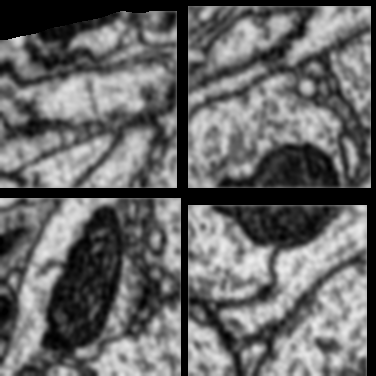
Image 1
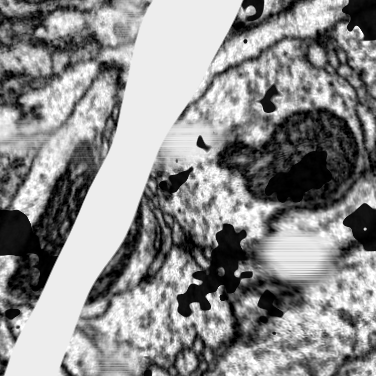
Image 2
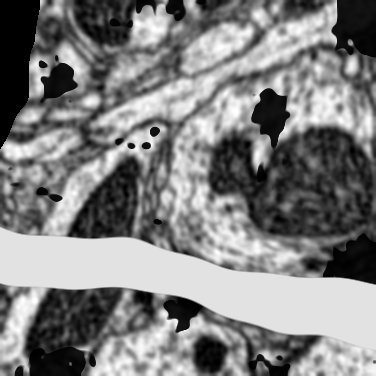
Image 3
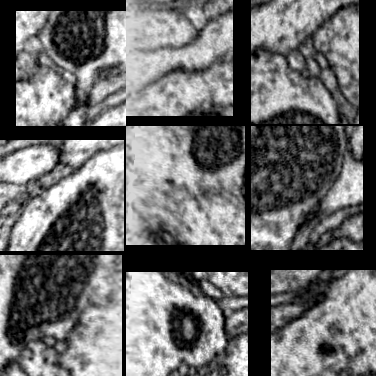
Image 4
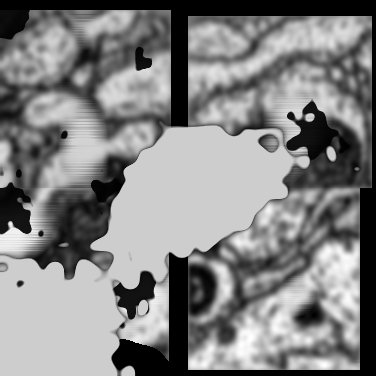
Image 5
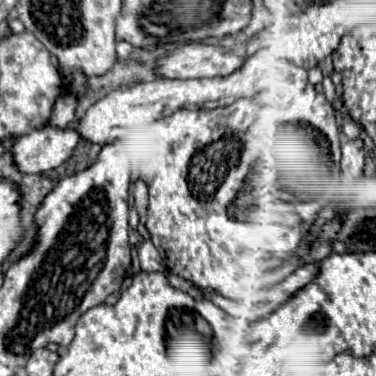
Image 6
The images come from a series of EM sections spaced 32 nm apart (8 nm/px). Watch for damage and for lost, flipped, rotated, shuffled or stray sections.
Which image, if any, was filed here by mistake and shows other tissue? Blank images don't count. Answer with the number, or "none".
none

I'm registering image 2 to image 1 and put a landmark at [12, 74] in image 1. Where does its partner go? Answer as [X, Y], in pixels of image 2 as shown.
[1, 0]

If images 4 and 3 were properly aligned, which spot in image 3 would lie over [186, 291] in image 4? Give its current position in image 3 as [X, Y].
[208, 317]

